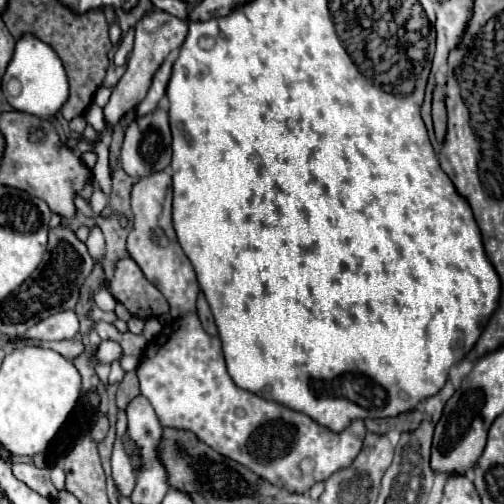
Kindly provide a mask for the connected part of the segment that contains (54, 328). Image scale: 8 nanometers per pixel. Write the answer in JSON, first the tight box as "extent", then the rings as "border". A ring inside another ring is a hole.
{"extent":[25,311,79,341],"border":[[[61,311],[33,325],[25,333],[25,337],[43,341],[61,341],[61,339],[73,339],[77,331],[79,331],[79,319],[75,311]]]}

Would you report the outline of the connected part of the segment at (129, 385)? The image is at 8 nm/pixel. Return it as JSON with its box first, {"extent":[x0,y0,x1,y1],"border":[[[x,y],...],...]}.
{"extent":[117,373,139,407],"border":[[[125,373],[123,381],[117,387],[117,407],[125,407],[131,399],[135,399],[139,395],[139,381],[137,381],[137,373]]]}

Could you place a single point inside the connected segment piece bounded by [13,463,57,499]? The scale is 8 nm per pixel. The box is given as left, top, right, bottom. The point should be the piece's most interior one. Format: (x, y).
(37, 479)

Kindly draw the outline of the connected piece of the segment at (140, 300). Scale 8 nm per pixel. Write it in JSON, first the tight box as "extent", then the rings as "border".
{"extent":[109,257,169,319],"border":[[[131,257],[117,263],[115,279],[109,283],[109,291],[119,303],[133,311],[131,315],[135,317],[147,319],[149,313],[151,317],[159,317],[169,311],[169,303],[161,291],[145,279],[139,265]]]}

